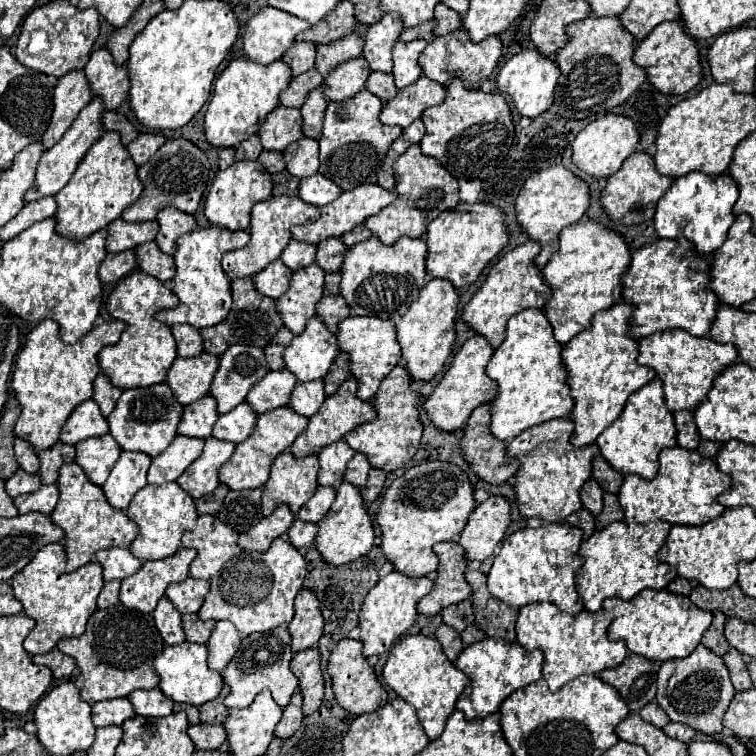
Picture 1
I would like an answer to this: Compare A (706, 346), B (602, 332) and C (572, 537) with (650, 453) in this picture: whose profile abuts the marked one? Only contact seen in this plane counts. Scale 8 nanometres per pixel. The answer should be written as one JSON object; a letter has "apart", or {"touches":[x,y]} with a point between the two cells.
{"A":{"touches":[663,394]},"B":{"touches":[622,408]},"C":"apart"}

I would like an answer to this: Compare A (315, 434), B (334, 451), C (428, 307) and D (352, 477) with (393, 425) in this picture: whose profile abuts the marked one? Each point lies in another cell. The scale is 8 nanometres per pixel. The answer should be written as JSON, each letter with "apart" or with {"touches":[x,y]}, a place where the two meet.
{"A":{"touches":[363,422]},"B":{"touches":[348,446]},"C":{"touches":[406,372]},"D":{"touches":[365,458]}}

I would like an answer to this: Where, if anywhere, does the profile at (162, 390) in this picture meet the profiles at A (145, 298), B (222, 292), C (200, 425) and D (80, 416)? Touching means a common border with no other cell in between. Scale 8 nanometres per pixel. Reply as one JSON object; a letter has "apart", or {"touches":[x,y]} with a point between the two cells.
{"A":{"touches":[143,386]},"B":"apart","C":{"touches":[179,420]},"D":{"touches":[107,423]}}

